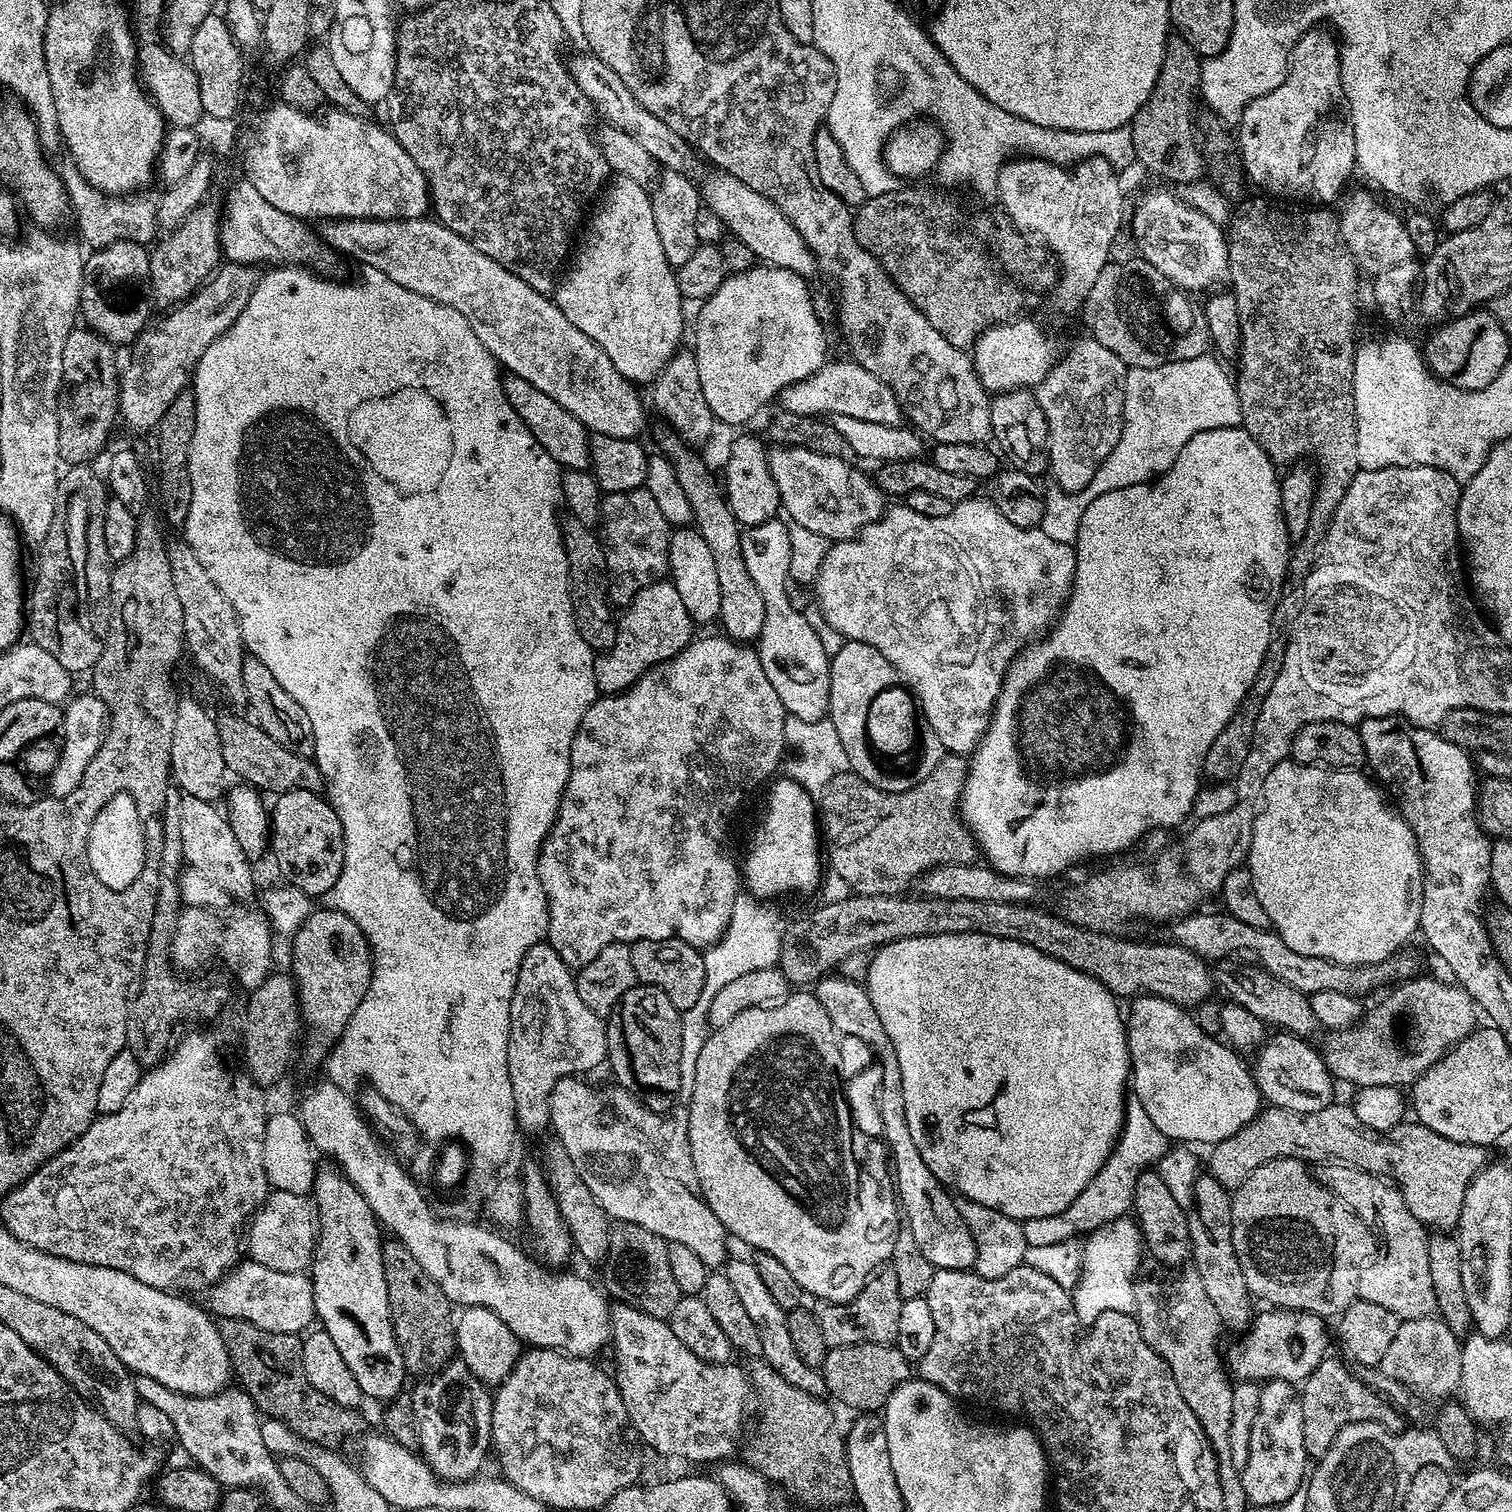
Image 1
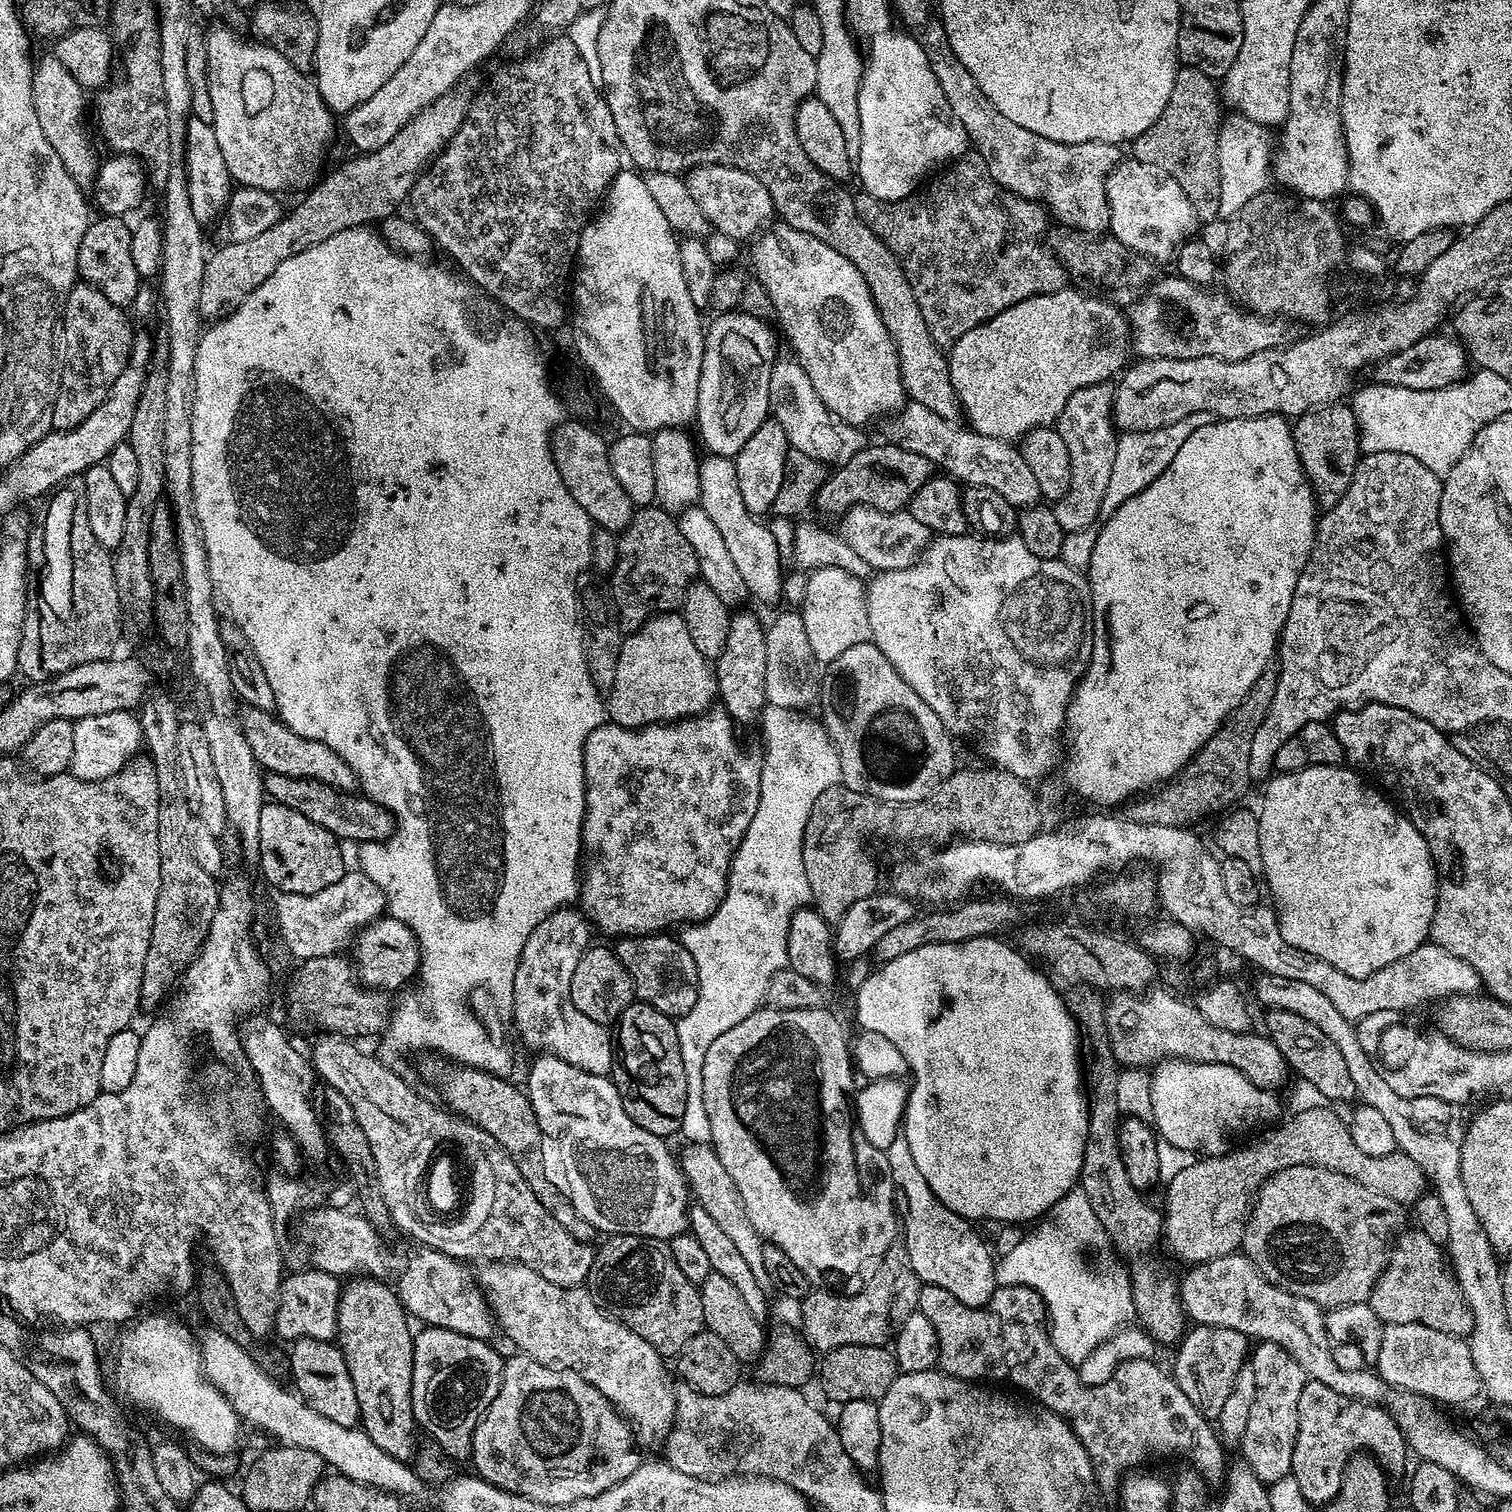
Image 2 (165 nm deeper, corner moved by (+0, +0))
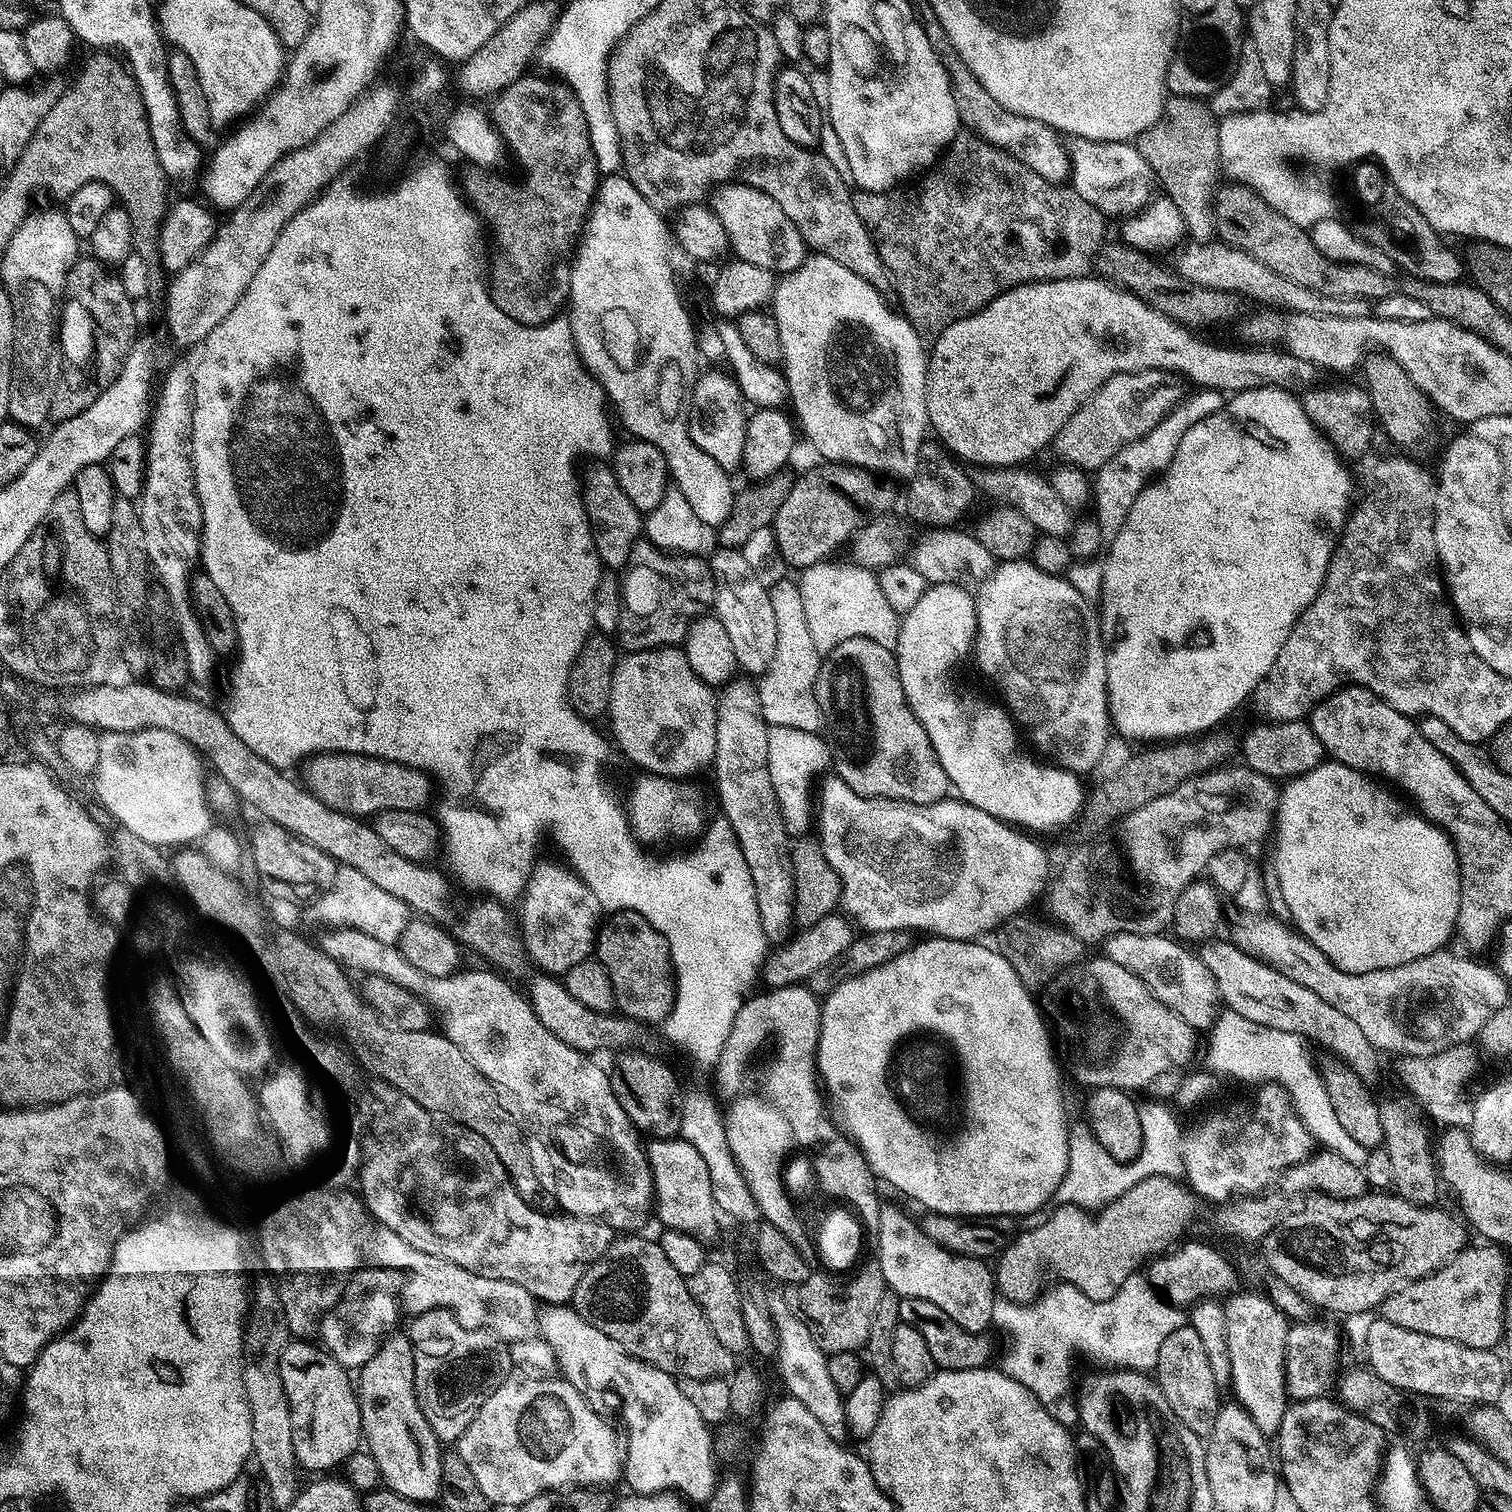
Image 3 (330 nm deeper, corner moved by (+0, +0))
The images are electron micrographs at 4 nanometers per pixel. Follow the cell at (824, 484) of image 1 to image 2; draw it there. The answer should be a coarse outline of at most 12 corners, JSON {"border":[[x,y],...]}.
{"border":[[855,504],[838,535],[872,570],[905,568],[928,547],[906,510]]}

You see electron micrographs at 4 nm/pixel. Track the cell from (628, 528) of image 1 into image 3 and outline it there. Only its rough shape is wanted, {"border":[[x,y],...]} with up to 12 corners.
{"border":[[636,541],[622,576],[625,653],[683,645],[713,611],[699,555]]}

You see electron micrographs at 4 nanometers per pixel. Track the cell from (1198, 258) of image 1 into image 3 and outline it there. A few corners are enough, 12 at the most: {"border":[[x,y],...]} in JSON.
{"border":[[1067,141],[1070,186],[1101,212],[1148,202],[1135,143]]}

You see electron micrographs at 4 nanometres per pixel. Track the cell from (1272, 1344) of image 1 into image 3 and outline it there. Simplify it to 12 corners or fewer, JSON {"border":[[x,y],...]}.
{"border":[[1191,1326],[1158,1349],[1154,1379],[1201,1438],[1222,1403]]}

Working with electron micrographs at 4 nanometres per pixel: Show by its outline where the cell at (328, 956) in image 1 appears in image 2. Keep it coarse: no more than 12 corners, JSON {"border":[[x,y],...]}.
{"border":[[384,914],[357,931],[350,960],[365,988],[403,989],[420,944]]}

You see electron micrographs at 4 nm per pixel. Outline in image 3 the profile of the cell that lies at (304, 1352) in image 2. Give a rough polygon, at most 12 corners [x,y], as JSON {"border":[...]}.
{"border":[[293,1339],[280,1377],[297,1465],[328,1474],[362,1444],[360,1397]]}

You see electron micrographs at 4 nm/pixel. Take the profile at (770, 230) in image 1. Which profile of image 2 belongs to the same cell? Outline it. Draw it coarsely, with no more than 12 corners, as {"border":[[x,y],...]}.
{"border":[[780,222],[751,271],[810,386],[865,426],[906,400],[862,274]]}

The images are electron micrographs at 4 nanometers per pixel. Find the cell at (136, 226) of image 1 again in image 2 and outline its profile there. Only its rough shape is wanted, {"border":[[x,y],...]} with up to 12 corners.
{"border":[[52,54],[32,73],[34,110],[76,184],[99,169],[85,89]]}

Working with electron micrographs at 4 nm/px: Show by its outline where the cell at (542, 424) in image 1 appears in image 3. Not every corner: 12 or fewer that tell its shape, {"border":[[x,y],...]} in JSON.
{"border":[[611,467],[586,476],[601,565],[623,569],[644,518]]}

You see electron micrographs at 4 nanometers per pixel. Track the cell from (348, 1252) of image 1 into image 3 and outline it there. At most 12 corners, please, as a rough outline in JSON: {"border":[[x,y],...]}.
{"border":[[395,1335],[358,1372],[360,1430],[387,1491],[439,1501],[442,1441]]}

